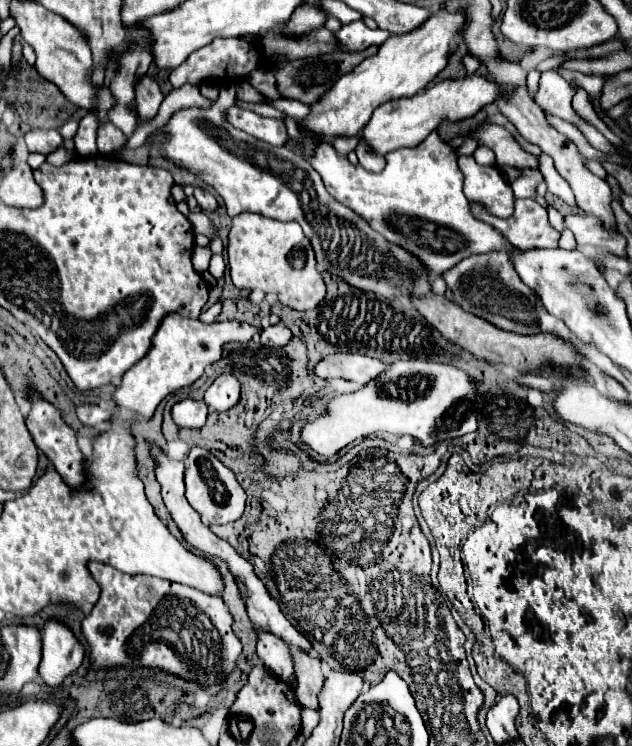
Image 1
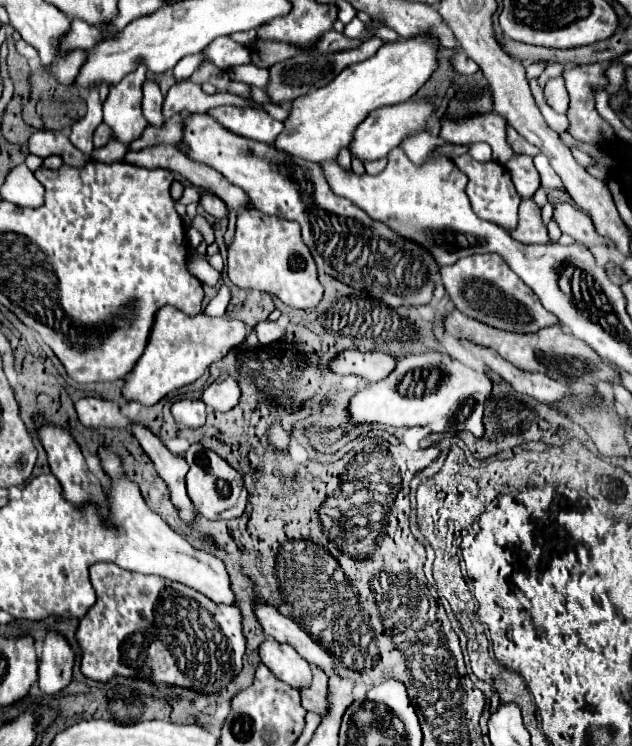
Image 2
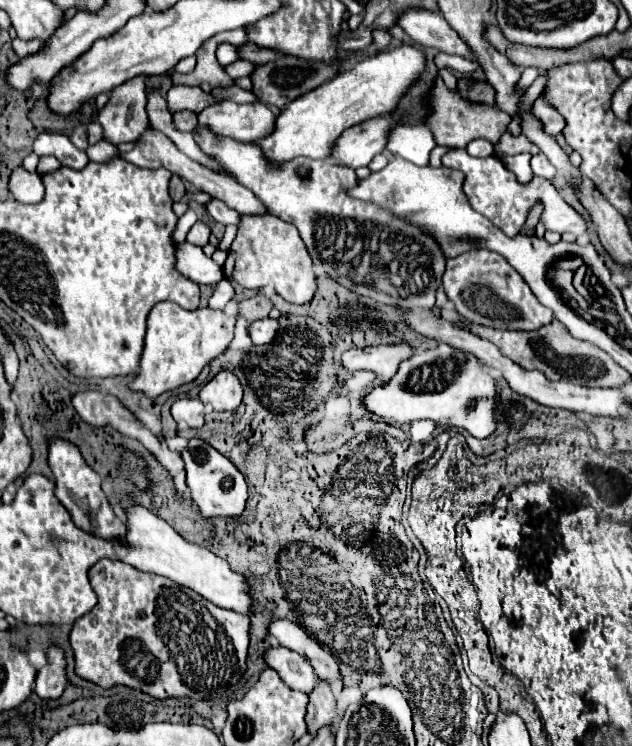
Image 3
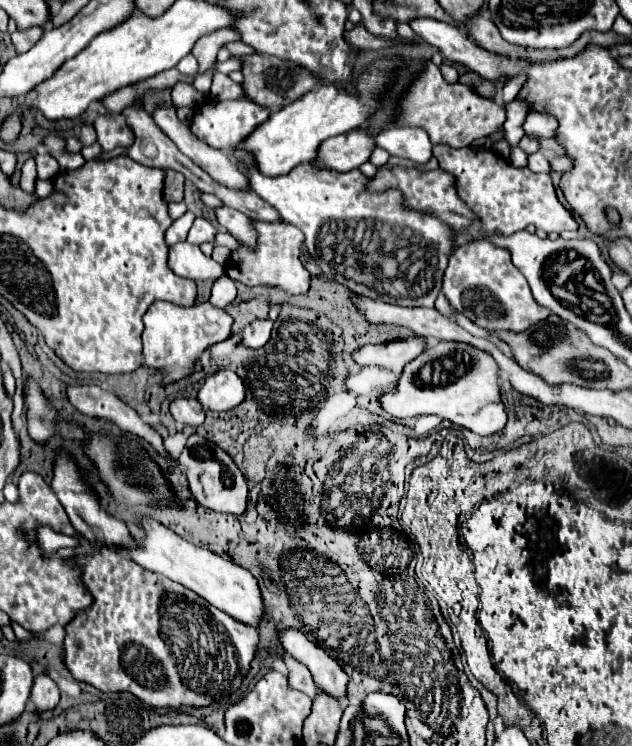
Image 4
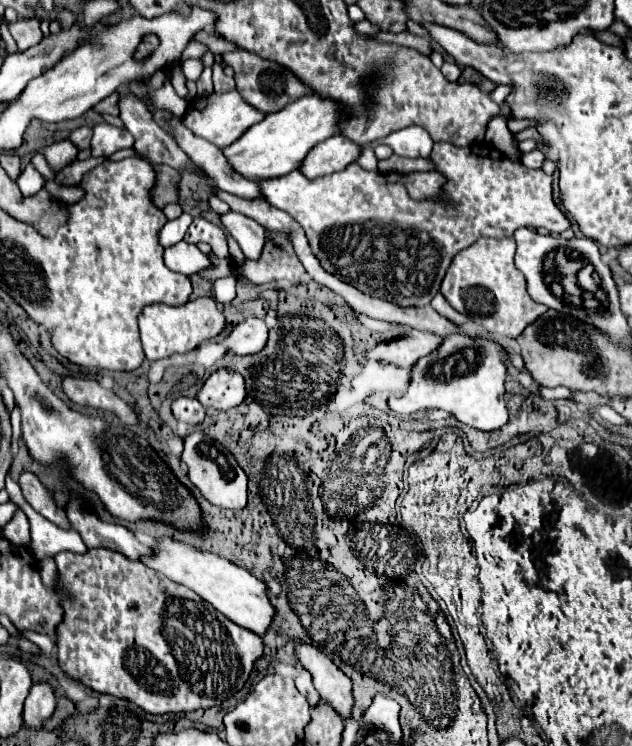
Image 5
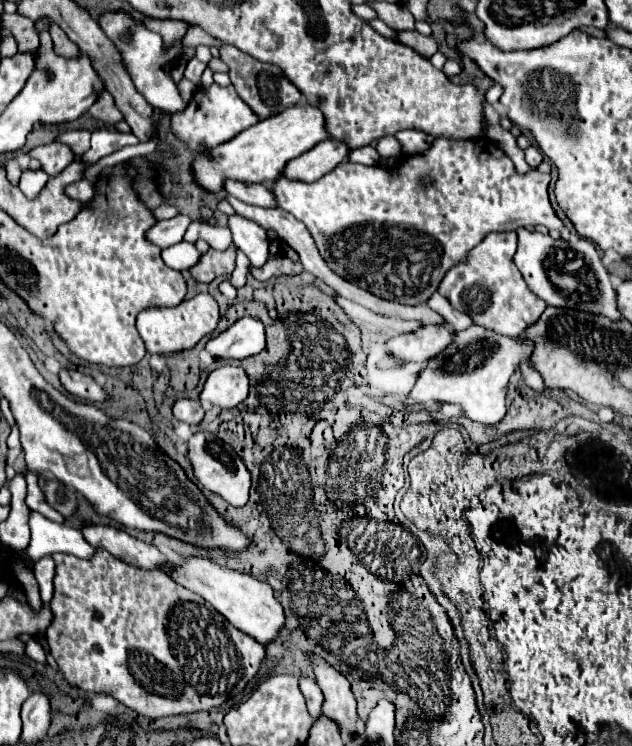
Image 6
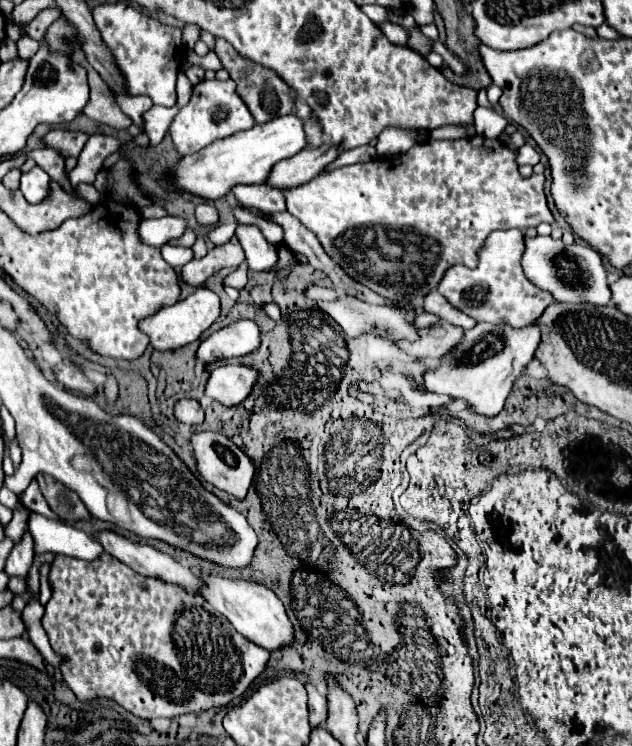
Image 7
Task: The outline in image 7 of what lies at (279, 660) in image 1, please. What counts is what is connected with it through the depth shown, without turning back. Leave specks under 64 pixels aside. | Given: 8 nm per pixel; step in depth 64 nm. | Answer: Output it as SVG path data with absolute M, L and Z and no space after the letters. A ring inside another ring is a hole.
M306 684L306 692L308 692L310 724L316 728L316 726L324 724L324 720L328 716L328 700L326 700L326 696L314 684Z

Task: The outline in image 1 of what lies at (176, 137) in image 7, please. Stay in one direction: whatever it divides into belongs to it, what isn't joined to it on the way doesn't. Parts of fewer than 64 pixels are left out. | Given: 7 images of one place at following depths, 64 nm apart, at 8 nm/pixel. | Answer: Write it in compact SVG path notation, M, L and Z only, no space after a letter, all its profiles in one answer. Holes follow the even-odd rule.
M232 106L228 110L228 122L246 134L264 140L272 146L286 146L288 144L288 134L286 134L286 124L276 118L264 118L256 112L242 110L238 106Z

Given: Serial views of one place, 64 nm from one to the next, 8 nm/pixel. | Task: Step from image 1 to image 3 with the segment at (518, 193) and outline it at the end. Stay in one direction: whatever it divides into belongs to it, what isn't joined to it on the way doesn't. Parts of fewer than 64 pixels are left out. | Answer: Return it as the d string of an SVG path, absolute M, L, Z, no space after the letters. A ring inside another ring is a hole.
M514 156L514 157L505 157L503 158L503 163L510 172L516 174L516 180L518 184L526 186L532 178L534 178L534 172L530 167L530 159L528 156Z

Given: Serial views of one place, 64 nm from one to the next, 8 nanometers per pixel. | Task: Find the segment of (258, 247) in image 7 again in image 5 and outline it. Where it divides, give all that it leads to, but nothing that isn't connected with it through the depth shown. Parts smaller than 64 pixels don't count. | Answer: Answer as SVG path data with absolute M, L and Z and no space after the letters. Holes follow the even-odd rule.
M226 212L220 216L222 220L222 226L228 234L234 236L234 240L240 244L242 252L246 258L256 258L260 256L262 252L262 246L264 246L264 228L254 222L252 218L244 216L244 214L238 214L238 212Z

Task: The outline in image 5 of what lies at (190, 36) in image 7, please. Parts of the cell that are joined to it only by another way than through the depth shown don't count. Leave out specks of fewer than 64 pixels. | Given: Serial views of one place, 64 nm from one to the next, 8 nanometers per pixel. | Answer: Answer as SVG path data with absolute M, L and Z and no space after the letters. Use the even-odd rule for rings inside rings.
M198 32L198 34L196 34L196 40L200 40L200 42L208 44L208 46L210 46L210 50L212 50L214 54L224 54L224 52L238 50L238 46L236 46L236 44L230 44L228 40L222 40L222 38L214 38L214 36L206 34L206 32Z

